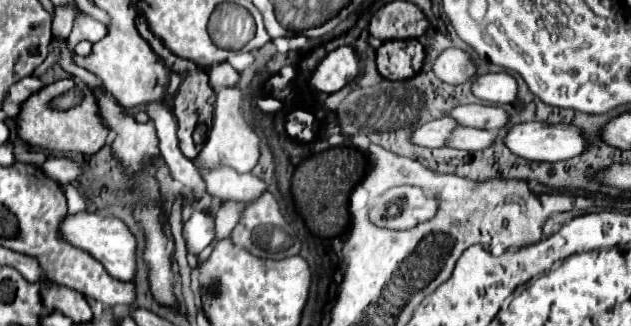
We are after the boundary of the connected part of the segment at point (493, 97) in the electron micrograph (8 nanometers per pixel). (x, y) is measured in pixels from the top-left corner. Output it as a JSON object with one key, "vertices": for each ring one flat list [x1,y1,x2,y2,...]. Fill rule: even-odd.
{"vertices":[[485,74,473,80,473,94,489,104,511,104,517,100,517,82,511,74]]}

